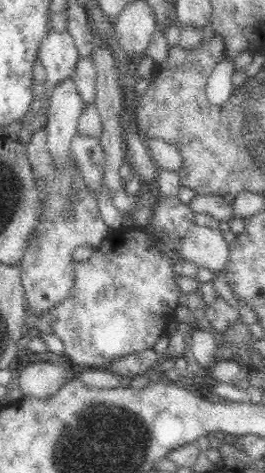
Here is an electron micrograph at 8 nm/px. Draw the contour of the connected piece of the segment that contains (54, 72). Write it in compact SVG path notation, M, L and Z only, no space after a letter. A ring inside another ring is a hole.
M50 27L41 39L37 57L45 69L46 81L43 85L50 92L61 81L71 77L80 56L70 33L59 32Z

